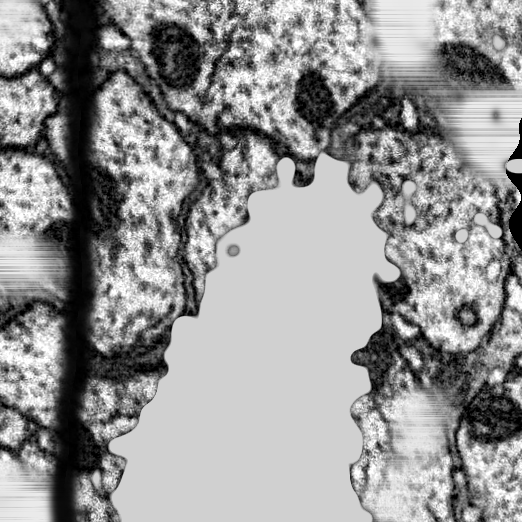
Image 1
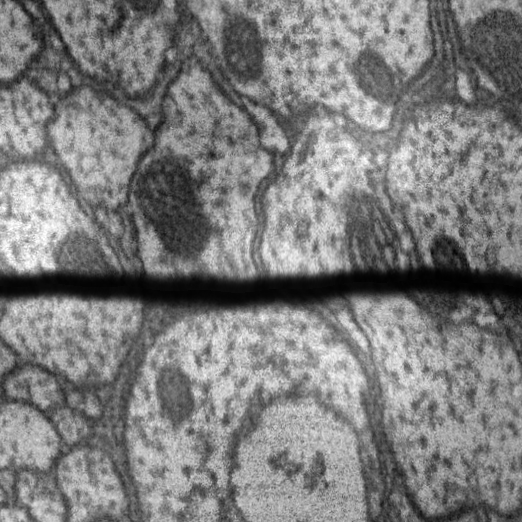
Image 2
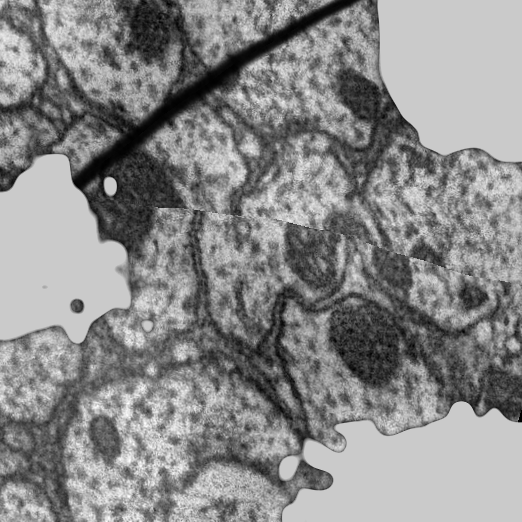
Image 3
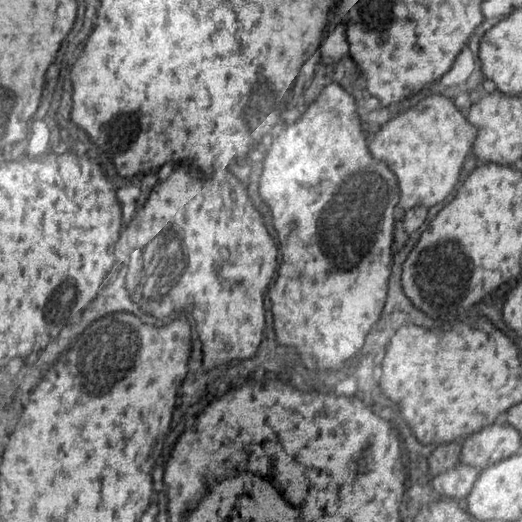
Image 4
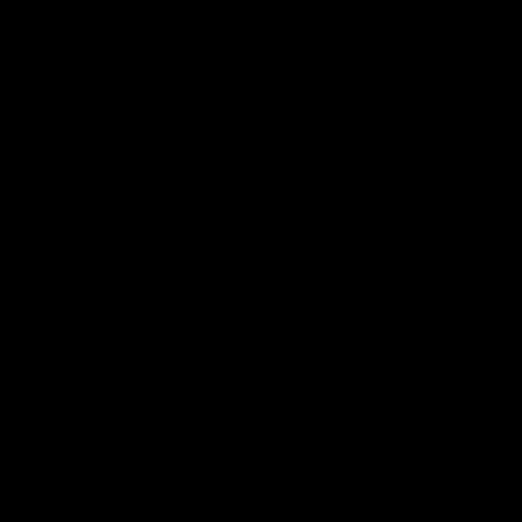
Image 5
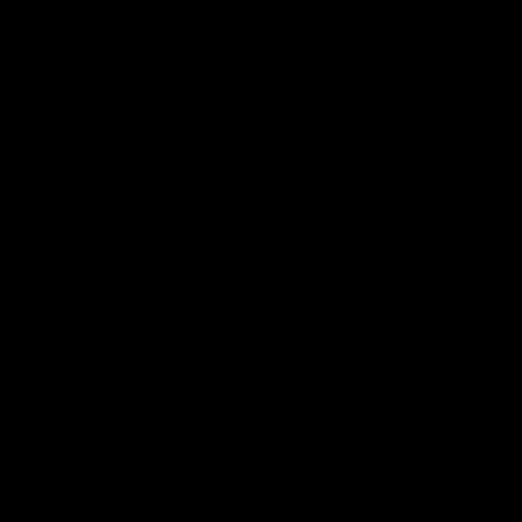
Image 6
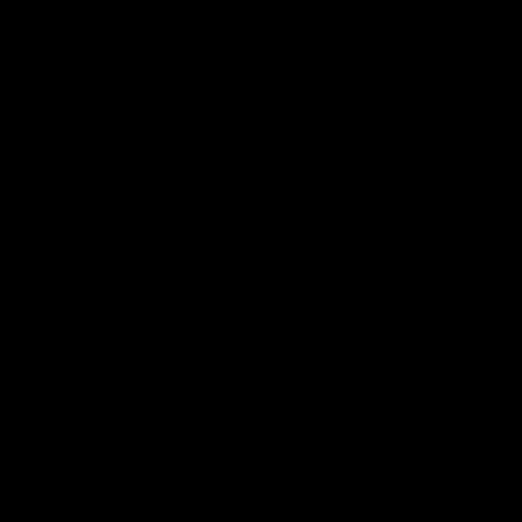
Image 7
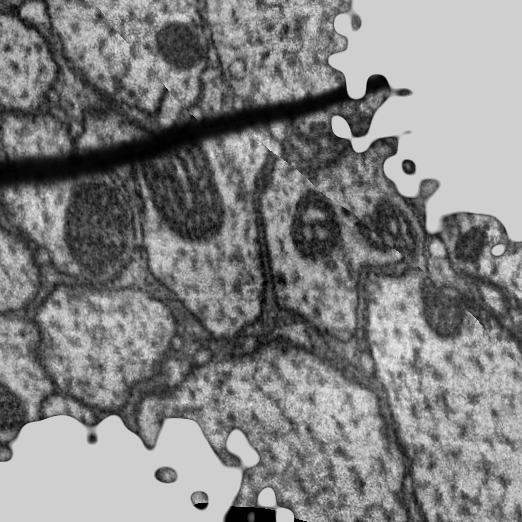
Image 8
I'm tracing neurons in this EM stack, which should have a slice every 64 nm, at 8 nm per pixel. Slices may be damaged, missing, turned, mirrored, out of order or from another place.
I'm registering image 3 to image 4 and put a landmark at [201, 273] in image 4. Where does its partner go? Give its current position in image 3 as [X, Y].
[270, 263]

